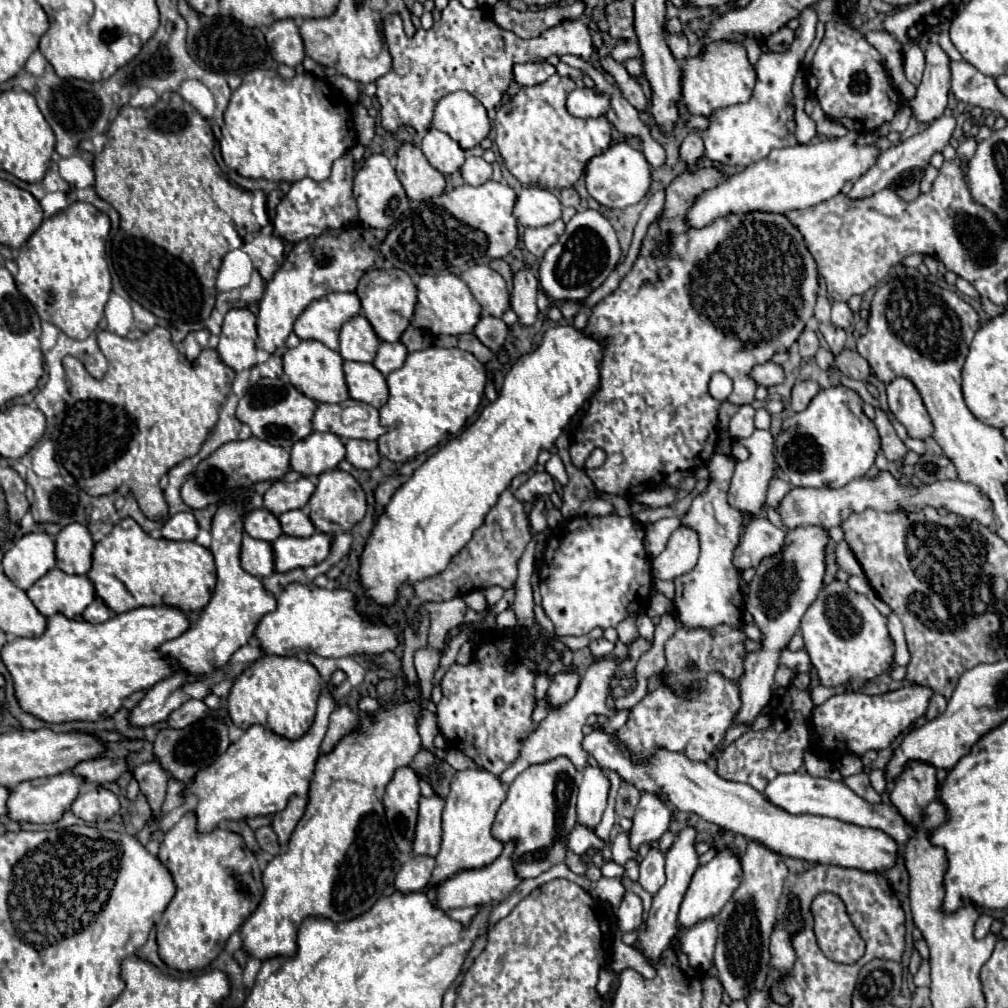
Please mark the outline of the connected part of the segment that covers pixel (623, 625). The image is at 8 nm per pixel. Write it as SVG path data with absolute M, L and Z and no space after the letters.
M630 616L630 618L626 618L624 622L620 622L618 626L616 626L616 630L618 630L618 638L620 638L620 642L622 644L630 644L634 638L636 638L636 634L638 634L638 630L636 630L636 626L634 626L634 616Z

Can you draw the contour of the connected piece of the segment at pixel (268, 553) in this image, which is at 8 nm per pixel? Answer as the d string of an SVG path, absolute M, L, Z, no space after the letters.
M242 536L242 552L240 552L240 562L242 568L256 576L256 578L264 578L270 576L274 572L274 552L272 552L272 544L264 542L264 540L256 540L250 536Z

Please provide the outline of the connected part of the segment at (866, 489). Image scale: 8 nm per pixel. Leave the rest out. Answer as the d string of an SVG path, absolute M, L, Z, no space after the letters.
M882 470L878 474L866 474L862 478L848 482L842 488L792 488L784 496L784 500L778 504L776 510L782 518L782 524L788 530L794 530L804 524L834 528L834 526L840 526L850 514L864 512L866 508L872 508L878 512L900 512L900 510L920 512L926 506L946 508L948 512L960 514L970 520L978 520L984 526L990 526L994 520L990 502L974 484L966 484L960 480L942 480L934 484L922 484L922 486L904 486L888 470Z

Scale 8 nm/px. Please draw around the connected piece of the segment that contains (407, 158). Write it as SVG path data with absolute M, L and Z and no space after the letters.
M404 142L396 156L396 176L410 200L428 200L444 192L444 176L430 166L414 142Z

